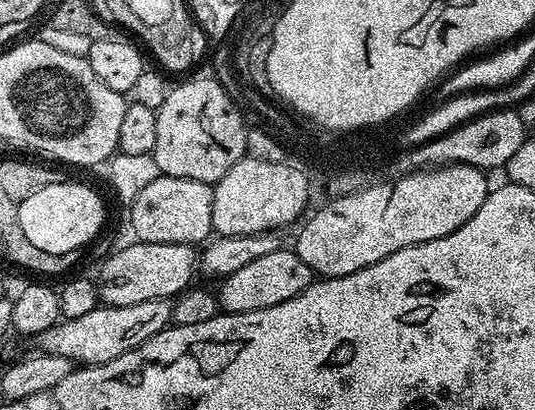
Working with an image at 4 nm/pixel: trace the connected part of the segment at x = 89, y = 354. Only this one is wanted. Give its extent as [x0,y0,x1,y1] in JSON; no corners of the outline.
[36,299,174,367]

